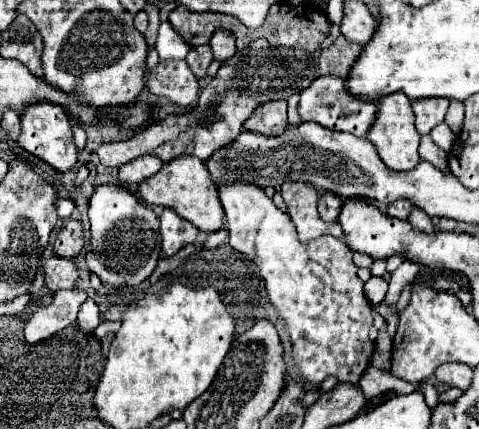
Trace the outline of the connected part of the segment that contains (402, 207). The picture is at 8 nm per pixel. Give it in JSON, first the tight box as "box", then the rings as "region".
{"box":[385,201,413,219],"region":[[[395,201],[395,203],[389,203],[385,215],[393,217],[393,219],[407,219],[411,209],[413,209],[413,205],[409,205],[409,201]]]}

